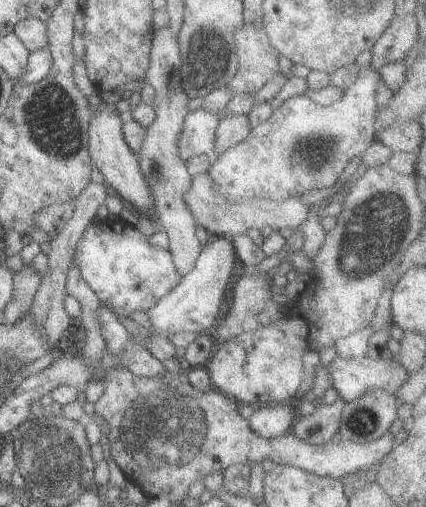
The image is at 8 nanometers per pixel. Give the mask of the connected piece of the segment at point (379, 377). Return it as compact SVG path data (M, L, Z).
M363 356L359 359L341 359L341 357L336 357L325 369L330 377L331 386L336 391L338 398L344 403L351 402L353 399L364 395L365 391L377 389L385 391L389 395L394 395L397 389L407 381L410 374L394 357L379 360L370 359L368 356Z

